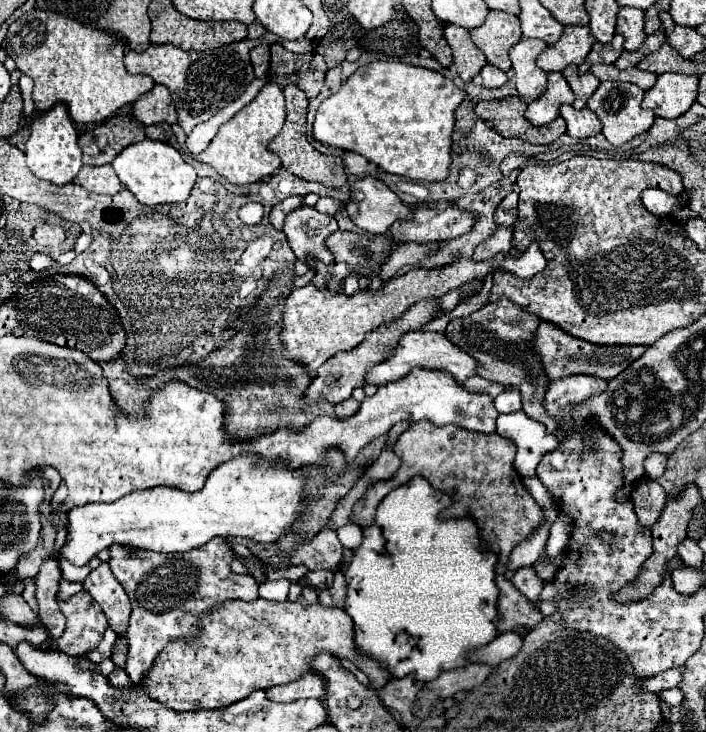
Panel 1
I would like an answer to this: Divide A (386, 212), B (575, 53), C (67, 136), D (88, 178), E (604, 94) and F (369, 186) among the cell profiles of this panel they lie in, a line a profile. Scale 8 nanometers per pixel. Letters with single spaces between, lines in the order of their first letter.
A F
B
C
D
E

